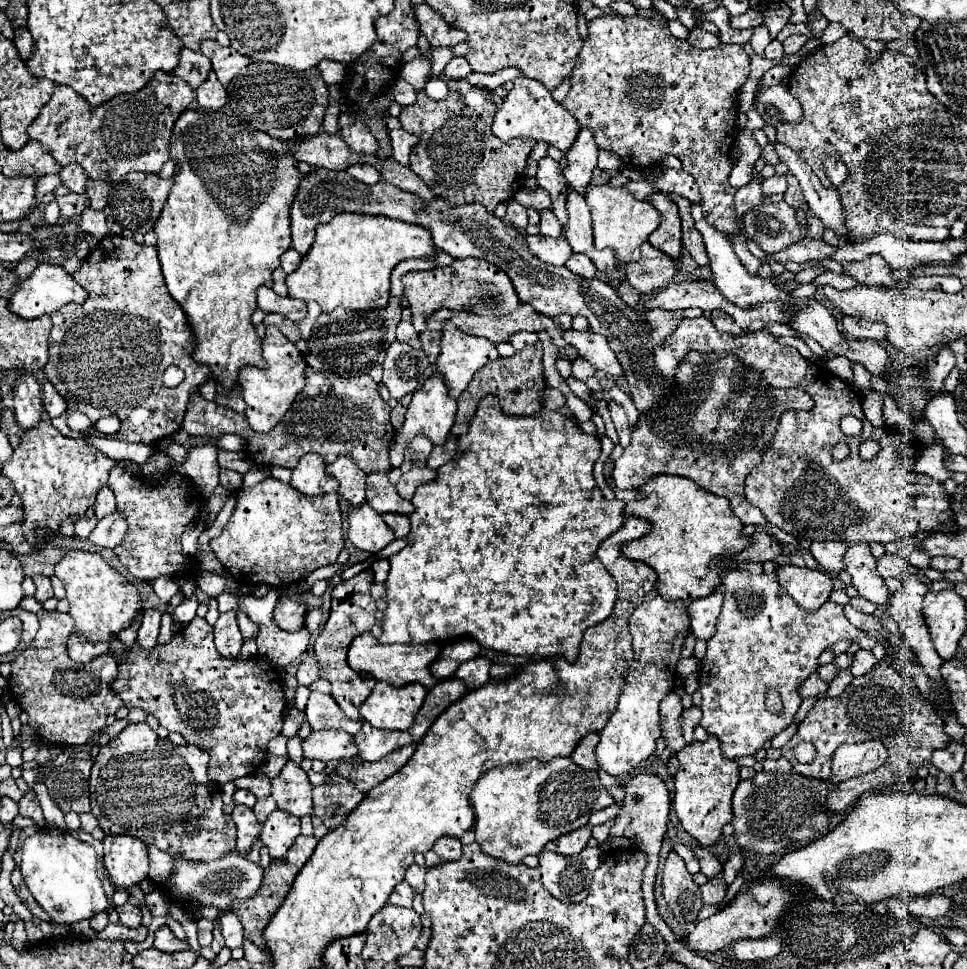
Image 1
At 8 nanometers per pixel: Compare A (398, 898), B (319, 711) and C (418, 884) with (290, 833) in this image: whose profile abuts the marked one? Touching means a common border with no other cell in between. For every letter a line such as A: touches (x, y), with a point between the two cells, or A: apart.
A: apart
B: apart
C: apart

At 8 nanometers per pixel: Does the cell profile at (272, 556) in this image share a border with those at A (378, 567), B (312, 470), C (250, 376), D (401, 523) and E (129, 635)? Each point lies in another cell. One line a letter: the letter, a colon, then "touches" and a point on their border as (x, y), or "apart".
A: apart
B: touches (309, 495)
C: apart
D: apart
E: apart

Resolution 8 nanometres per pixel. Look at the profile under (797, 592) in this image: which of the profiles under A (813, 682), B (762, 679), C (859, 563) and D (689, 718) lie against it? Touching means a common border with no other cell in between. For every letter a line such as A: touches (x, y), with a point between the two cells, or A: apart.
A: apart
B: touches (794, 599)
C: apart
D: apart

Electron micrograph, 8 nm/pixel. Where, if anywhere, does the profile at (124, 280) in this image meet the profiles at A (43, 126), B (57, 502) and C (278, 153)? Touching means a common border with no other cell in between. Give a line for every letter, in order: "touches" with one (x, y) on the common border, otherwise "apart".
A: apart
B: touches (62, 433)
C: touches (184, 313)

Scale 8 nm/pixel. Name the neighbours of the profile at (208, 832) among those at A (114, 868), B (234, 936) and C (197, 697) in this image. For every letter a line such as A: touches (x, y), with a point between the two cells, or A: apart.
A: touches (142, 841)
B: apart
C: touches (207, 763)

